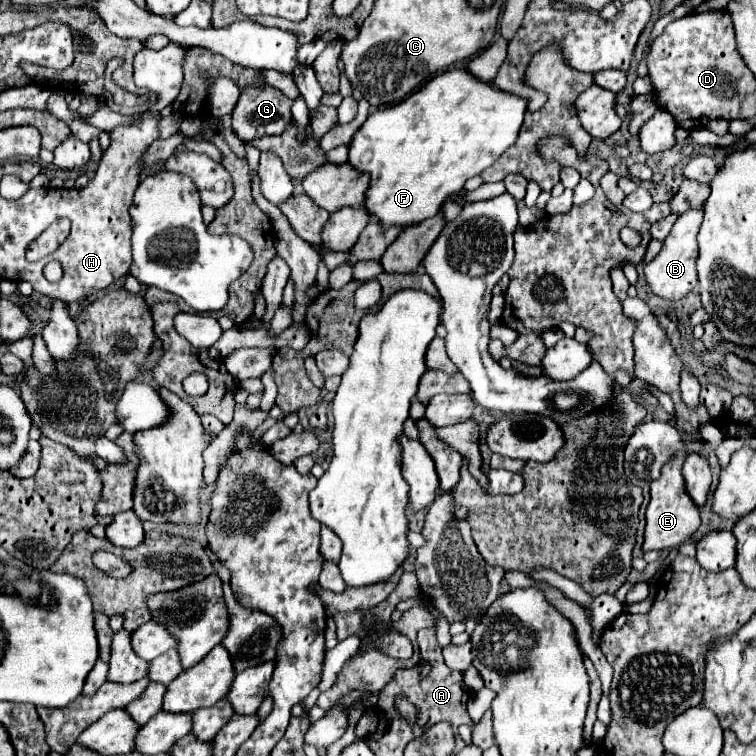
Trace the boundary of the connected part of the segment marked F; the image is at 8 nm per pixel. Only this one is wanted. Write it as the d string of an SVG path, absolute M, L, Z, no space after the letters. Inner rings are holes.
M452 69L436 75L428 81L428 85L412 93L402 103L370 113L364 125L354 133L348 151L348 163L356 171L370 173L370 185L364 199L368 215L380 221L382 231L390 227L406 229L434 217L446 199L460 193L470 177L488 169L516 141L526 105L526 99L476 81L476 77L472 77L466 69Z

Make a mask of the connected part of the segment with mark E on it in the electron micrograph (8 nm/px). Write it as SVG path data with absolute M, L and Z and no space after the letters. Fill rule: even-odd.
M684 453L676 455L672 461L668 461L662 469L660 479L656 479L650 485L650 503L646 509L646 531L644 531L644 543L642 551L652 551L652 549L674 549L682 545L686 539L692 537L692 533L700 525L700 515L698 507L694 507L692 499L688 493L684 493L684 479L682 479L682 463L684 463Z

